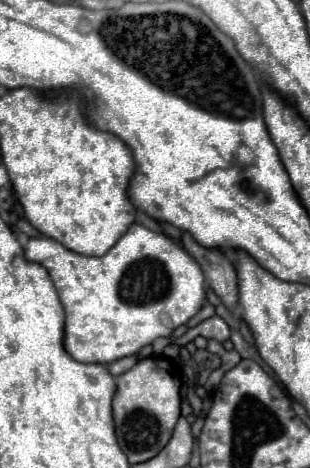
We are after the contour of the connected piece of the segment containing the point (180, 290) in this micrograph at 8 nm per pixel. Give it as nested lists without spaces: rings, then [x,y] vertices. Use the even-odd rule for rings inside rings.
[[[132,224],[128,232],[114,244],[114,248],[100,258],[76,254],[48,236],[30,238],[24,256],[30,262],[42,264],[50,272],[66,312],[64,348],[78,362],[110,364],[114,360],[132,356],[140,348],[152,344],[156,338],[170,338],[174,330],[196,316],[206,302],[204,272],[200,264],[166,234],[148,230],[140,224]]]

